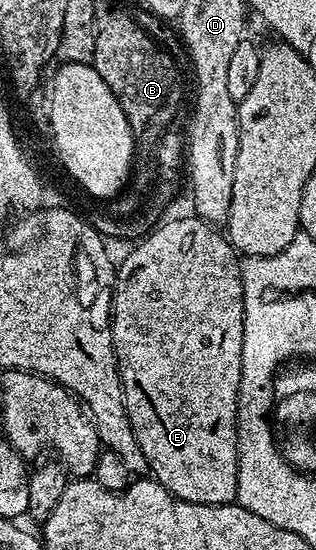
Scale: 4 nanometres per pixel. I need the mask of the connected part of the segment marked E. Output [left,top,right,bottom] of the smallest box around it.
[110,216,244,506]

